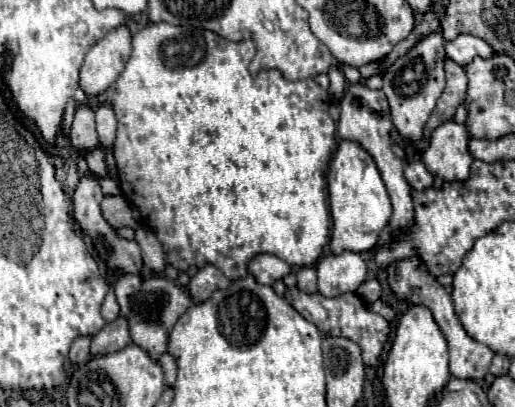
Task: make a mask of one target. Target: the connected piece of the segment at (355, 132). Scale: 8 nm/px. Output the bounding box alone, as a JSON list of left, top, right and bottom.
[339,84,415,232]

